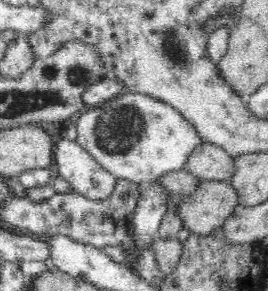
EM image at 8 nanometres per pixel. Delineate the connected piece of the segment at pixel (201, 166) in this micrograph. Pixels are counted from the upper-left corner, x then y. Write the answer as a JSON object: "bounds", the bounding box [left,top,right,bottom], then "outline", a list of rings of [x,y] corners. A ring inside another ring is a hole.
{"bounds":[184,142,235,181],"outline":[[[202,142],[191,153],[184,169],[205,181],[227,181],[235,174],[235,157],[219,145]]]}

